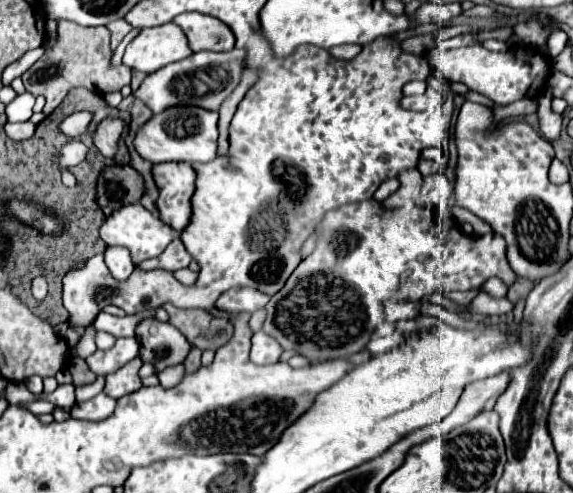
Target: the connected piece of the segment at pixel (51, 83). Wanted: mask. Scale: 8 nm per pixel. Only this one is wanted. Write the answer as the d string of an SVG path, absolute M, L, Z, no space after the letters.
M60 20L58 22L58 46L44 52L44 56L22 74L24 86L30 94L42 94L46 98L44 114L48 116L68 94L68 90L82 86L92 90L94 94L114 92L130 84L130 68L120 65L110 66L112 50L110 50L110 30L106 26L84 28L76 22Z

